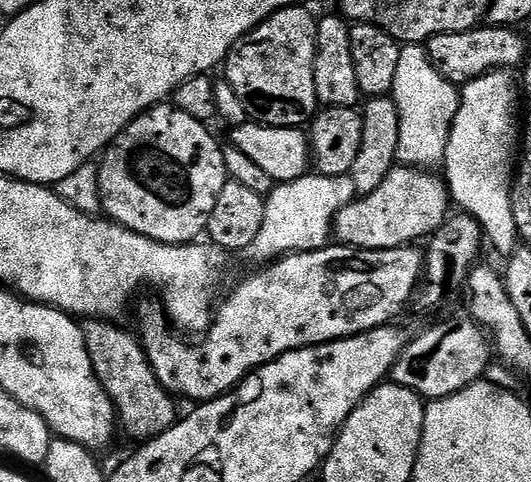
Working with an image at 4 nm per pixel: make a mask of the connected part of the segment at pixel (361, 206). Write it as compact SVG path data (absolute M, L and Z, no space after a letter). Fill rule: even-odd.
M422 167L392 168L373 194L359 196L338 212L333 221L334 239L340 245L365 250L393 250L419 242L415 240L426 241L447 221L453 208L446 179L433 173Z

